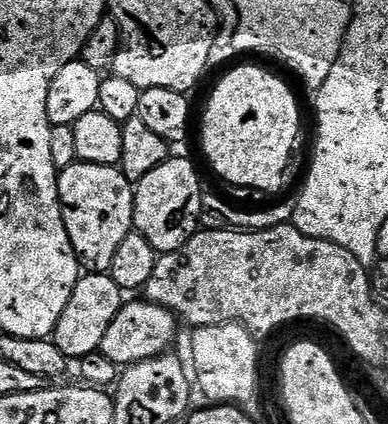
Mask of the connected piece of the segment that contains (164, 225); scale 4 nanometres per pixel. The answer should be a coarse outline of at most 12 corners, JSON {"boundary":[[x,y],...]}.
{"boundary":[[171,155],[134,190],[134,228],[160,254],[199,231],[202,180]]}

